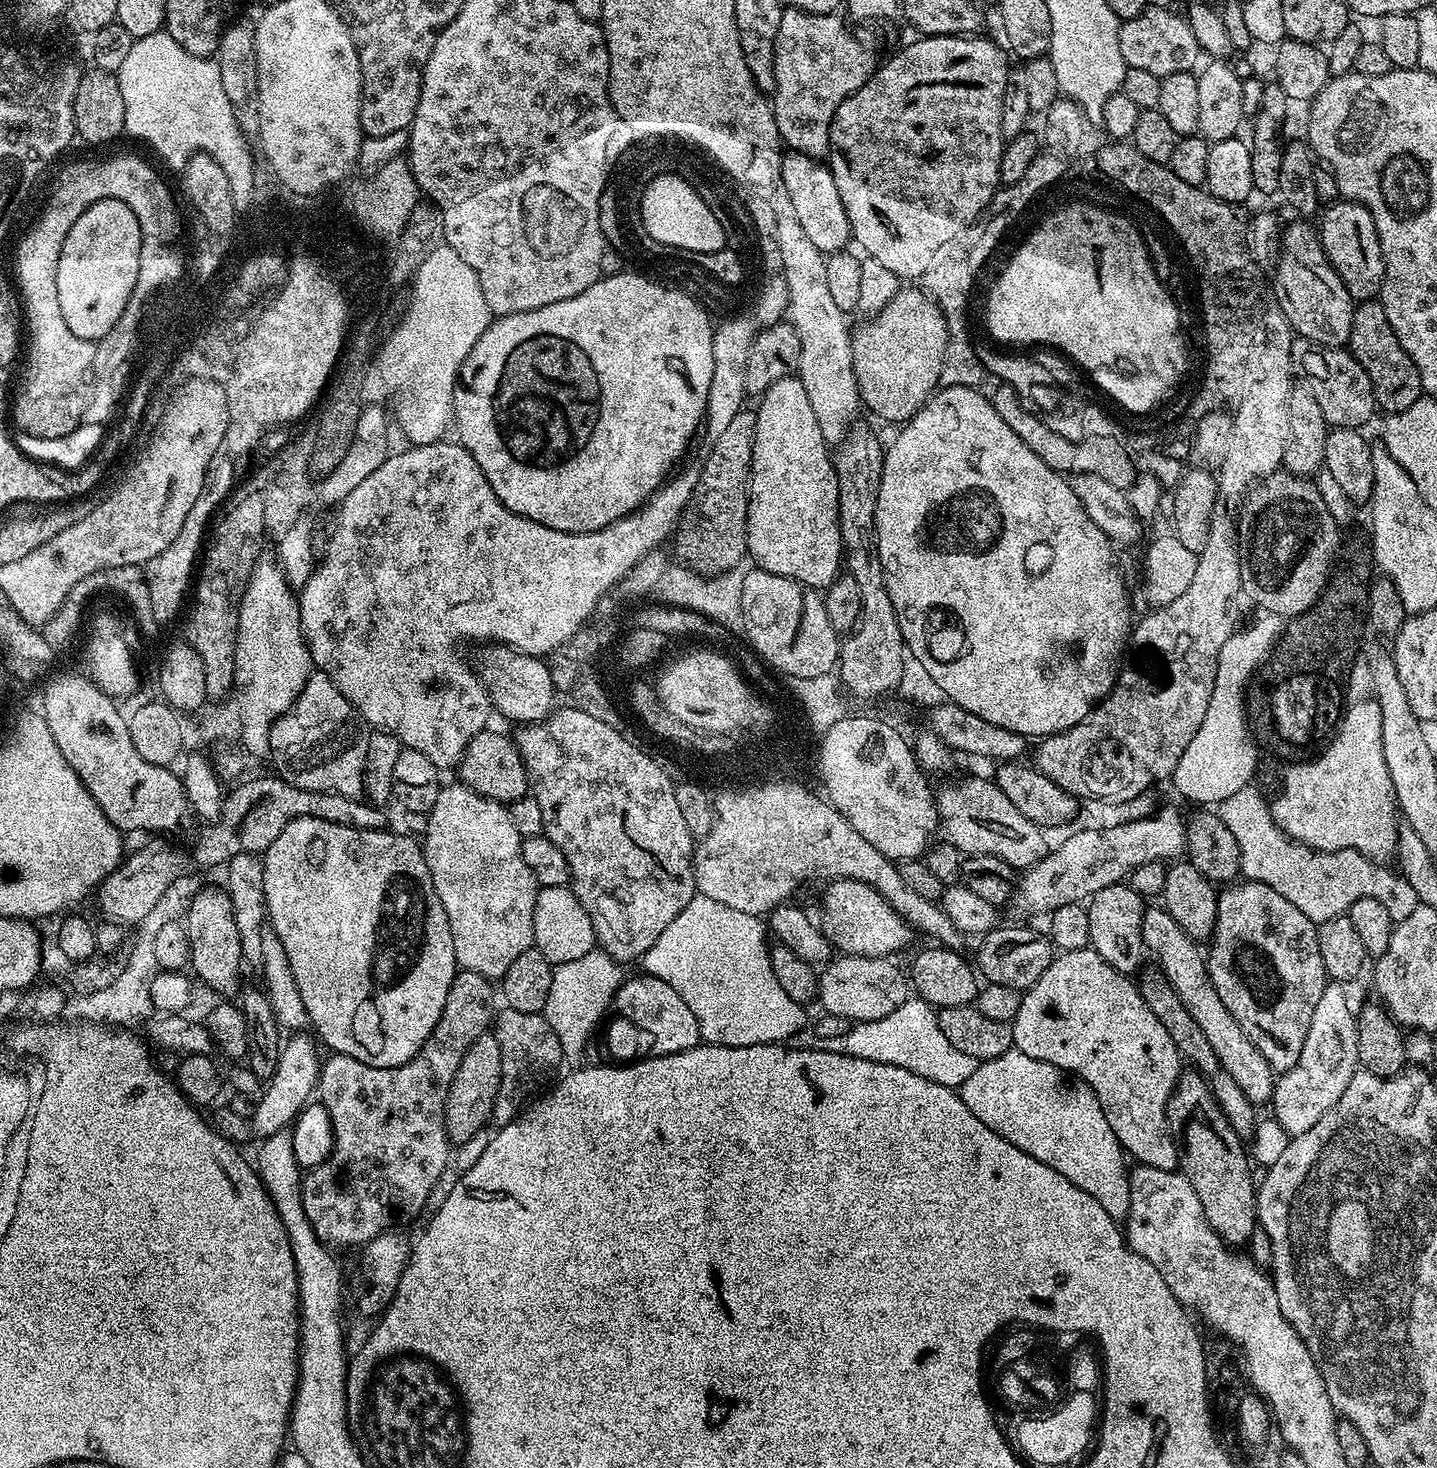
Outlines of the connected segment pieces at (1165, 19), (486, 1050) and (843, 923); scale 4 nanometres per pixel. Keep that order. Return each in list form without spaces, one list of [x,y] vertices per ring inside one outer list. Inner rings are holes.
[[[1155,6],[1146,7],[1142,14],[1121,23],[1118,46],[1122,46],[1122,58],[1127,67],[1150,70],[1151,74],[1161,78],[1175,72],[1191,72],[1201,63],[1202,58],[1198,39],[1186,16],[1179,11],[1171,12],[1168,8]]]
[[[485,1034],[470,1046],[454,1082],[444,1107],[444,1129],[453,1145],[465,1144],[474,1134],[485,1131],[487,1120],[493,1119],[492,1107],[500,1100],[500,1083],[502,1082],[502,1050],[498,1046],[495,1034]]]
[[[833,880],[824,892],[824,920],[822,927],[829,940],[841,953],[850,956],[882,956],[895,957],[912,940],[914,929],[903,916],[899,916],[892,903],[876,888],[871,888],[866,882],[857,880]]]

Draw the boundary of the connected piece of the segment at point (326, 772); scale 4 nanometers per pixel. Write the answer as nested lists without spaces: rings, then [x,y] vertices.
[[[313,671],[291,713],[277,721],[270,738],[270,760],[276,763],[275,775],[290,786],[311,792],[337,792],[339,796],[356,798],[364,791],[364,770],[368,767],[369,725],[365,724],[359,710],[345,698],[342,690],[330,682],[324,672]]]

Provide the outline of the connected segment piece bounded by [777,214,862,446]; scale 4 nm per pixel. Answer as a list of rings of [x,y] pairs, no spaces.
[[[780,214],[777,218],[778,245],[782,250],[782,279],[788,287],[788,316],[792,331],[800,335],[800,367],[798,378],[806,386],[806,398],[810,398],[810,407],[814,409],[814,418],[818,418],[818,430],[830,446],[843,444],[848,433],[857,423],[856,415],[862,412],[862,401],[856,375],[852,369],[852,332],[848,328],[849,317],[830,299],[830,289],[826,278],[826,256],[806,238],[798,218],[791,214]]]

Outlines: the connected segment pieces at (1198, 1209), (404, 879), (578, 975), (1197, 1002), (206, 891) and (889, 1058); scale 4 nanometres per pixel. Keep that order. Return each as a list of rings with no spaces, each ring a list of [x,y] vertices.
[[[1137,1167],[1130,1176],[1130,1210],[1126,1217],[1126,1244],[1133,1252],[1137,1252],[1142,1258],[1146,1258],[1146,1262],[1150,1262],[1150,1266],[1154,1266],[1162,1274],[1162,1278],[1166,1282],[1166,1286],[1170,1286],[1170,1294],[1174,1294],[1174,1298],[1178,1298],[1178,1302],[1185,1308],[1191,1310],[1197,1317],[1201,1316],[1210,1327],[1213,1333],[1219,1334],[1225,1341],[1231,1342],[1237,1349],[1240,1348],[1248,1355],[1248,1372],[1252,1375],[1252,1384],[1255,1395],[1261,1400],[1271,1401],[1272,1396],[1318,1396],[1318,1398],[1326,1397],[1326,1382],[1322,1378],[1322,1374],[1318,1370],[1316,1360],[1310,1354],[1310,1350],[1306,1350],[1306,1342],[1302,1342],[1302,1338],[1294,1330],[1294,1326],[1282,1314],[1282,1306],[1278,1306],[1278,1294],[1276,1293],[1276,1285],[1271,1277],[1252,1259],[1251,1255],[1244,1254],[1239,1256],[1239,1251],[1233,1250],[1229,1245],[1224,1243],[1224,1239],[1213,1230],[1210,1222],[1206,1218],[1206,1214],[1202,1210],[1202,1202],[1198,1198],[1198,1194],[1194,1190],[1194,1186],[1190,1186],[1187,1176],[1180,1170],[1158,1170],[1157,1168]]]
[[[298,818],[290,822],[290,826],[286,826],[286,830],[282,830],[282,834],[278,834],[278,838],[274,838],[274,842],[270,842],[270,846],[262,854],[266,920],[278,942],[282,944],[282,950],[286,952],[286,962],[290,962],[294,982],[298,982],[298,994],[302,994],[311,1031],[320,1035],[320,1040],[329,1048],[329,1053],[354,1058],[368,1070],[401,1068],[418,1054],[418,1050],[428,1041],[434,1026],[442,1018],[446,996],[450,994],[450,986],[458,974],[450,922],[434,890],[423,847],[410,836],[380,835],[384,834],[379,831],[360,832],[357,828],[322,822],[322,818]]]
[[[593,950],[582,958],[576,958],[574,962],[562,962],[553,967],[550,994],[542,1014],[550,1022],[550,1030],[558,1034],[558,1042],[562,1042],[565,1057],[582,1055],[600,1019],[602,1024],[609,1015],[616,992],[626,979],[625,973],[620,972],[623,972],[621,964],[603,950]]]
[[[1162,906],[1145,907],[1142,918],[1142,938],[1145,949],[1151,955],[1152,952],[1156,955],[1156,960],[1160,963],[1157,964],[1159,969],[1174,986],[1182,1006],[1190,1010],[1202,1034],[1206,1034],[1210,1047],[1214,1049],[1214,1054],[1218,1054],[1220,1067],[1228,1071],[1234,1078],[1234,1082],[1238,1082],[1242,1094],[1246,1094],[1246,1098],[1250,1098],[1252,1104],[1263,1106],[1265,1103],[1267,1105],[1276,1088],[1277,1077],[1273,1073],[1270,1062],[1266,1062],[1262,1050],[1258,1050],[1258,1046],[1250,1042],[1246,1030],[1238,1026],[1238,1018],[1234,1018],[1234,1014],[1226,1010],[1226,1002],[1218,998],[1218,990],[1214,990],[1214,982],[1208,973],[1208,961],[1201,945],[1192,940],[1186,934],[1186,930],[1178,926],[1178,922],[1174,922],[1174,918],[1170,918],[1170,914]]]
[[[220,886],[201,887],[190,902],[188,916],[182,927],[188,933],[190,968],[196,971],[200,984],[209,992],[235,997],[241,987],[236,975],[242,969],[242,942],[238,942],[238,928],[234,926],[234,914],[227,891]]]
[[[910,998],[894,1014],[886,1014],[886,1018],[861,1020],[853,1023],[847,1034],[839,1038],[819,1038],[815,1031],[808,1030],[802,1036],[803,1047],[818,1047],[822,1052],[846,1054],[850,1058],[862,1058],[866,1062],[882,1062],[890,1066],[902,1066],[902,1070],[910,1070],[910,1074],[918,1074],[922,1078],[930,1078],[930,1082],[938,1082],[947,1088],[959,1089],[960,1085],[974,1074],[978,1061],[970,1058],[962,1050],[958,1050],[946,1034],[942,1032],[937,1009],[919,998]]]

